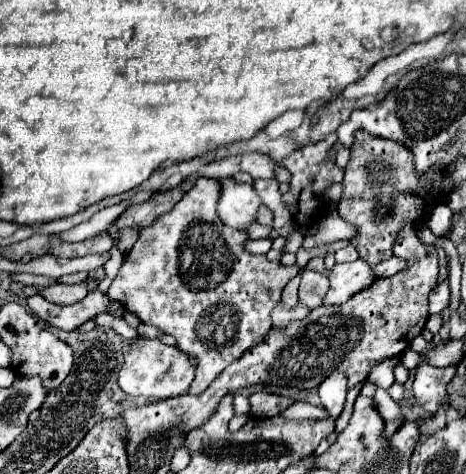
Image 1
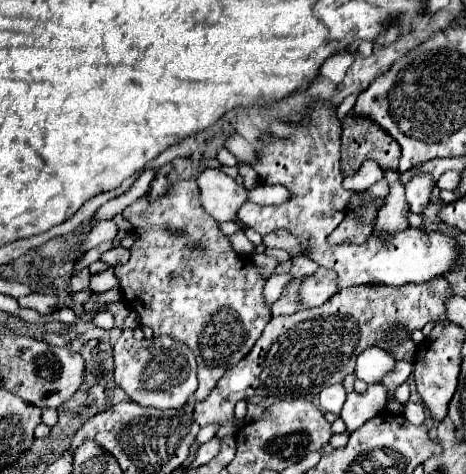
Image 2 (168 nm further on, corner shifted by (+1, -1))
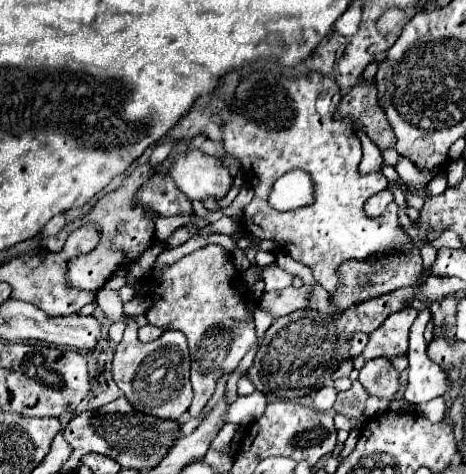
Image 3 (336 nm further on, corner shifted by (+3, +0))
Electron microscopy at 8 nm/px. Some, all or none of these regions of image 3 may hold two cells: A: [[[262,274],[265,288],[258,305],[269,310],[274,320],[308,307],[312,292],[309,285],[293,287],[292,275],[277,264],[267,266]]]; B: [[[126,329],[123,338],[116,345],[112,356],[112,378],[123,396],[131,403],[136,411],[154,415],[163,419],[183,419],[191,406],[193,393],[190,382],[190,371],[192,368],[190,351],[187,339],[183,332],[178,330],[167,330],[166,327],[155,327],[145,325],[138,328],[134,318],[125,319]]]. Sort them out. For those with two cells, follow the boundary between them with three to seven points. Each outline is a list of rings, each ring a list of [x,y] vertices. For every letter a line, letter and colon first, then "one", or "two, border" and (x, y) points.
A: two, border (291, 286), (277, 289), (264, 292)
B: two, border (138, 328), (136, 336), (143, 342), (154, 340), (166, 330)

